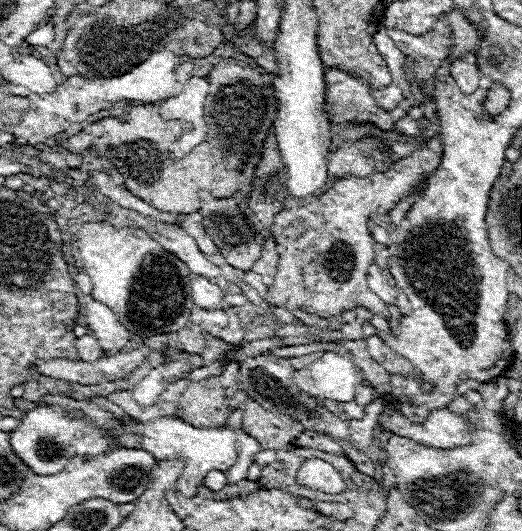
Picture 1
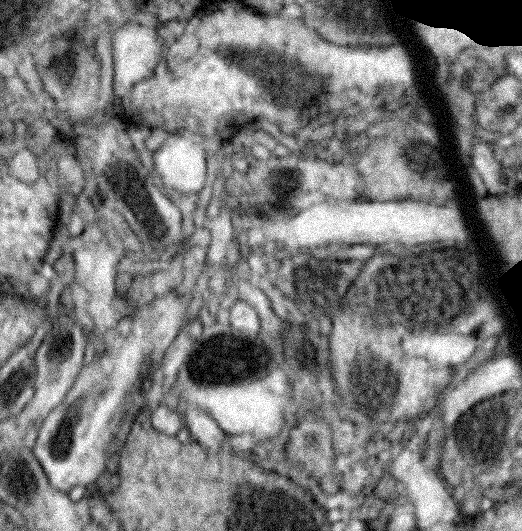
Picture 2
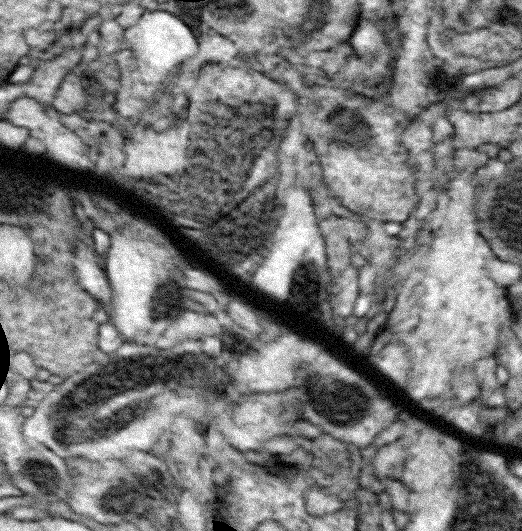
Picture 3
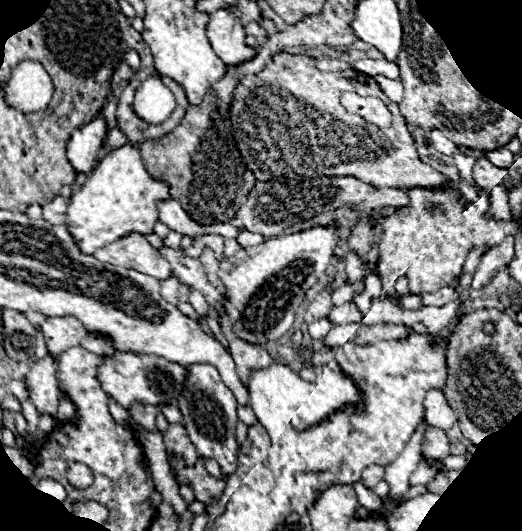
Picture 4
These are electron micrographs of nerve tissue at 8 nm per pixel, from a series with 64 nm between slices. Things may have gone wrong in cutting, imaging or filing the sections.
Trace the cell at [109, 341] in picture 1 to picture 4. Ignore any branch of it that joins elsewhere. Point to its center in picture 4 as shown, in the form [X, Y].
[84, 145]

